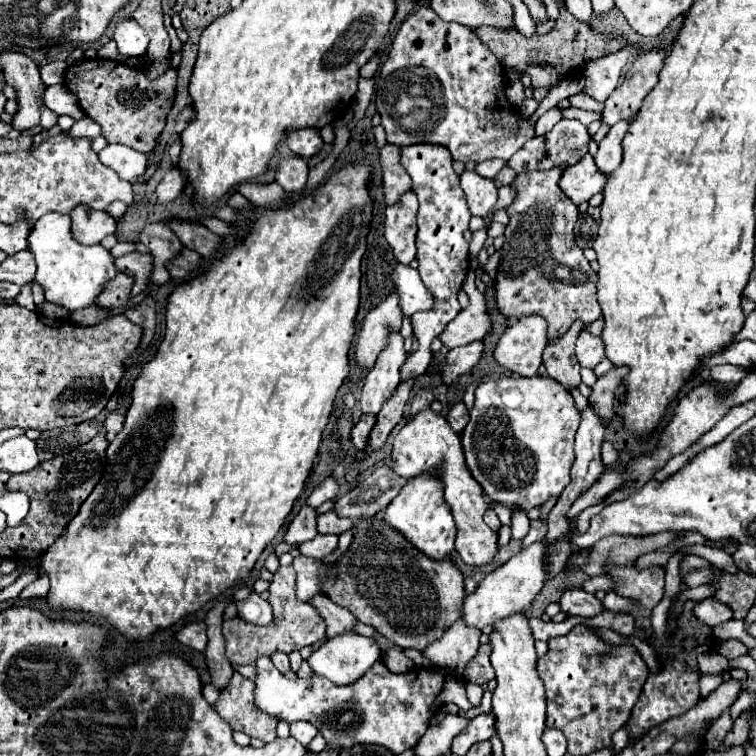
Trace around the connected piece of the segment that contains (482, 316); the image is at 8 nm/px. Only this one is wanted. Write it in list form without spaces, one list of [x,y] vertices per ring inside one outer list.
[[[469,271],[469,275],[465,277],[465,283],[463,283],[463,289],[467,291],[471,303],[441,333],[441,341],[449,349],[467,345],[477,339],[485,339],[491,333],[491,317],[487,313],[485,297],[483,297],[483,293],[477,291],[475,277],[471,273],[473,271]]]

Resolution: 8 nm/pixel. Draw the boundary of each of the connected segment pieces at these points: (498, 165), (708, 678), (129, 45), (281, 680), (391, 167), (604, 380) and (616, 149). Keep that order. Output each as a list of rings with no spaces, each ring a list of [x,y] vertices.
[[[489,159],[489,161],[483,161],[475,167],[475,171],[479,171],[483,177],[489,177],[489,179],[495,179],[497,173],[505,167],[507,163],[503,159]]]
[[[701,675],[699,677],[699,689],[701,689],[701,695],[703,697],[707,697],[719,685],[721,685],[721,675]]]
[[[131,17],[115,23],[113,39],[117,41],[119,53],[123,53],[125,57],[141,57],[147,51],[147,45],[149,45],[147,33]]]
[[[269,657],[257,661],[255,701],[259,709],[279,717],[297,721],[311,721],[335,747],[351,747],[355,743],[383,745],[395,755],[411,749],[427,731],[427,721],[443,703],[455,703],[463,711],[473,709],[465,695],[465,683],[443,669],[415,667],[407,673],[391,673],[377,661],[355,685],[331,685],[331,681],[315,675],[311,681],[285,679]]]
[[[387,143],[379,149],[379,161],[383,169],[383,193],[385,203],[393,205],[399,201],[399,197],[411,189],[411,177],[403,169],[399,161],[399,147]]]
[[[613,367],[603,377],[599,377],[597,383],[593,385],[593,393],[589,401],[591,405],[595,405],[595,409],[599,409],[599,413],[603,413],[603,421],[607,423],[614,415],[615,389],[623,385],[623,377],[627,377],[627,373],[629,373],[627,367]]]
[[[621,121],[619,125],[615,125],[607,137],[599,143],[599,151],[595,155],[595,165],[601,173],[609,175],[621,161],[621,155],[623,155],[623,147],[621,147],[621,141],[627,133],[627,127],[629,123],[627,121]]]

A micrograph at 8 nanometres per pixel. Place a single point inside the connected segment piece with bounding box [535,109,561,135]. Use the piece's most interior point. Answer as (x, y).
(551, 117)

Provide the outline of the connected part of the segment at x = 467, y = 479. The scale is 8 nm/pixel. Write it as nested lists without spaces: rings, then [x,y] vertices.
[[[423,411],[417,413],[395,437],[393,441],[393,453],[391,453],[391,469],[405,477],[413,479],[423,473],[437,471],[441,473],[439,481],[445,487],[445,503],[451,507],[455,525],[457,525],[457,539],[455,539],[455,549],[461,555],[461,559],[467,565],[485,565],[497,555],[497,533],[491,531],[483,523],[483,513],[487,511],[487,503],[483,497],[481,485],[473,479],[465,465],[463,457],[463,447],[459,435],[447,425],[445,417],[441,413],[433,411]]]

